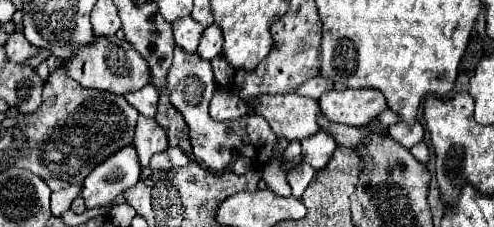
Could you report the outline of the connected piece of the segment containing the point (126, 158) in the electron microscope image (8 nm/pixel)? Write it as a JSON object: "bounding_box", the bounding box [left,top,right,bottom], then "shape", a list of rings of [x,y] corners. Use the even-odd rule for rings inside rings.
{"bounding_box":[82,146,140,208],"shape":[[[126,146],[98,164],[82,184],[86,208],[100,208],[114,202],[118,194],[132,188],[140,178],[140,162],[134,146]]]}

